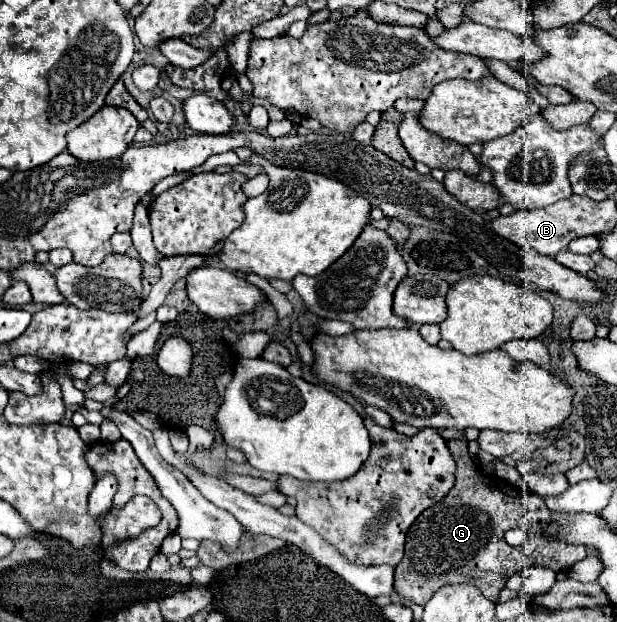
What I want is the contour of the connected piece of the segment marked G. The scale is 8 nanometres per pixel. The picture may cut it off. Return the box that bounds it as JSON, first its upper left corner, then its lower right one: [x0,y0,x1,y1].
[394,440,588,604]

